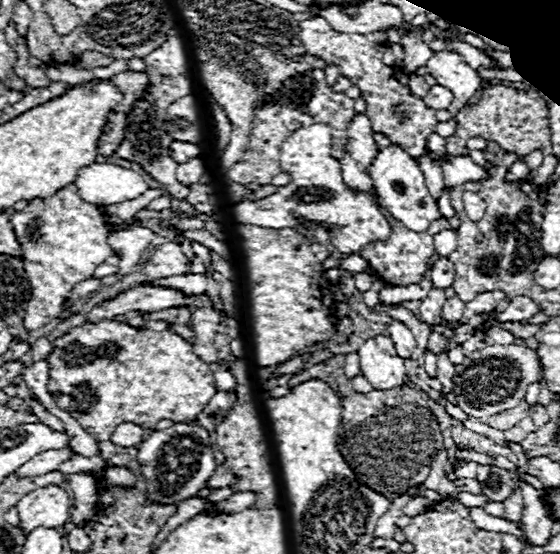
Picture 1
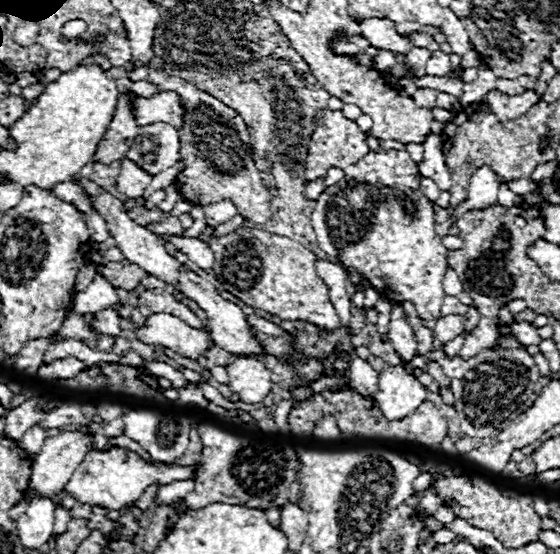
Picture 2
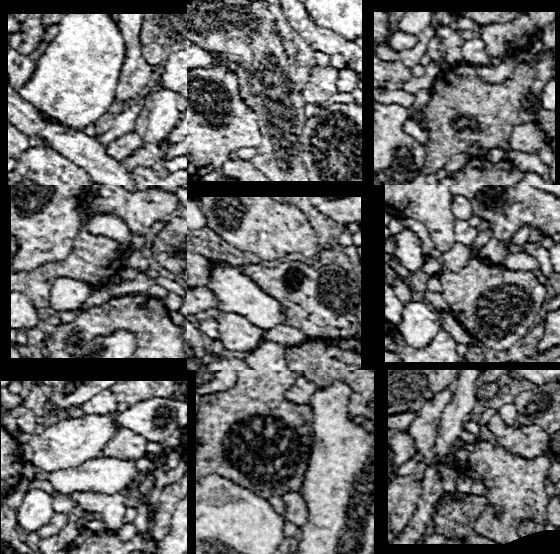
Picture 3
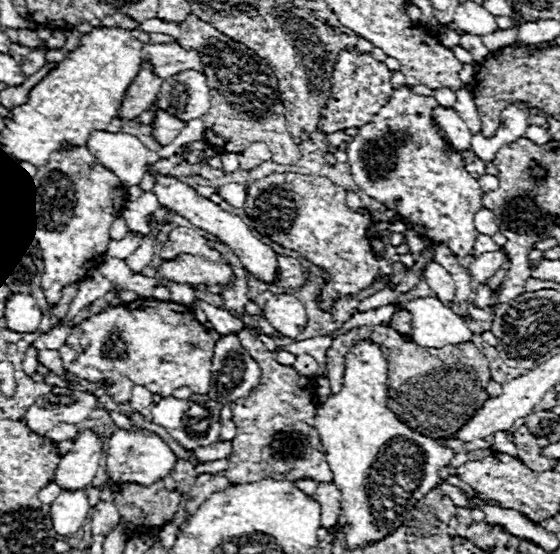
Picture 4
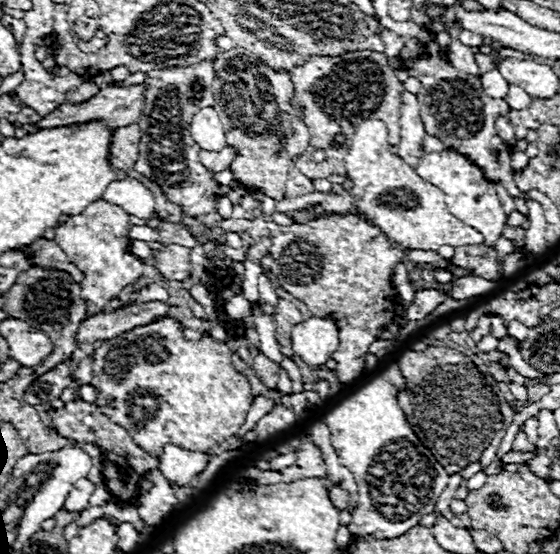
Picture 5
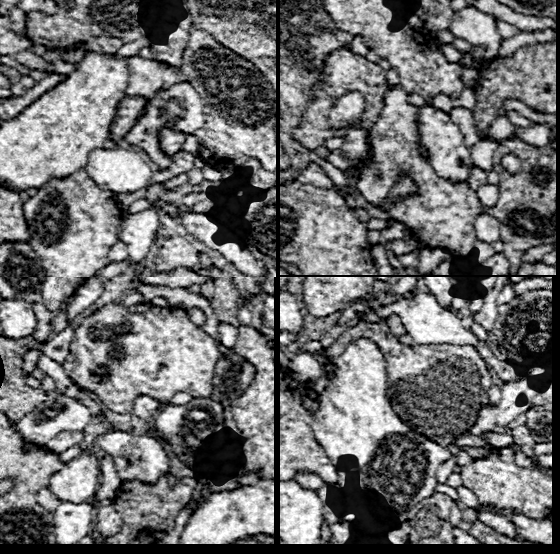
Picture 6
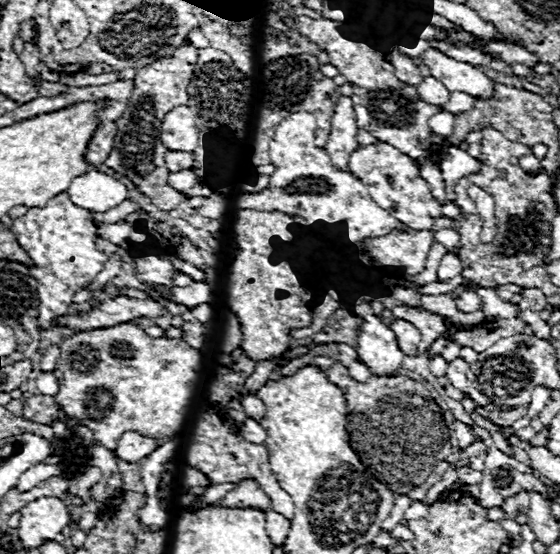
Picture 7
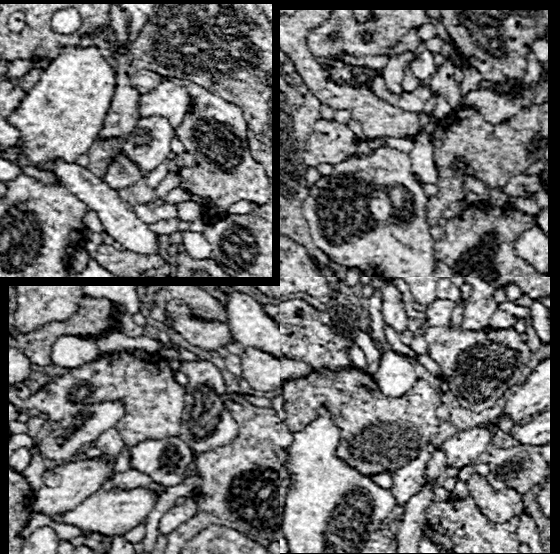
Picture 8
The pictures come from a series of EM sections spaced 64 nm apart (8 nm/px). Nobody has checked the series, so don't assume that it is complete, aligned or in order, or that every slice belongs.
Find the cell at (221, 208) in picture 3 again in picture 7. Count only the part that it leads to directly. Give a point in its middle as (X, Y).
(262, 259)

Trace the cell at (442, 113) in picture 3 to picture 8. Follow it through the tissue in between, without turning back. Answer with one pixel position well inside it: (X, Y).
(464, 144)

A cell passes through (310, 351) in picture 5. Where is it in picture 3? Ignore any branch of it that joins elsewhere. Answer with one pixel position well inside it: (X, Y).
(237, 333)

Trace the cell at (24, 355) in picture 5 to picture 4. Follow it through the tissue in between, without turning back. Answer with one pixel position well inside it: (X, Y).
(22, 314)

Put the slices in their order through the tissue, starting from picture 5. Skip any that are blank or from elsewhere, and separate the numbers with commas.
5, 7, 1, 6, 4, 2, 8, 3

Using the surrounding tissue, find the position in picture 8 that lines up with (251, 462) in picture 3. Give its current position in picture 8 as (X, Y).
(250, 514)

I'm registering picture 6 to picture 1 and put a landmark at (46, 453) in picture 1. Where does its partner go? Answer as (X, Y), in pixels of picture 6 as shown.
(70, 430)

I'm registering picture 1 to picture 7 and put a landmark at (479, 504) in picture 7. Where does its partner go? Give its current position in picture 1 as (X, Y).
(472, 510)

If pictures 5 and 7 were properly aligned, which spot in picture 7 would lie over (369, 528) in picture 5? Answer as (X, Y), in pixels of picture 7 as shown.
(306, 549)

